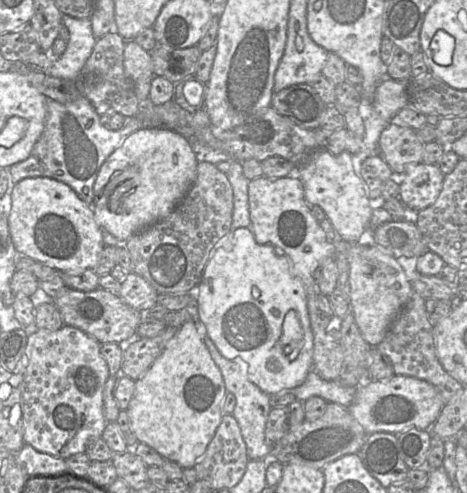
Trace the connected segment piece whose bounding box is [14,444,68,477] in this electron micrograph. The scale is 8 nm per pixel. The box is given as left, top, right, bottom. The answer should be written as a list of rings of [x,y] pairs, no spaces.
[[[24,444],[21,450],[14,454],[17,463],[30,477],[68,468],[64,459],[39,452],[28,444]]]

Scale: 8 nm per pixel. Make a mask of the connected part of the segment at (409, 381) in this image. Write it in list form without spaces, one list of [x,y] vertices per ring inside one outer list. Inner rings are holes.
[[[394,374],[385,380],[367,380],[359,385],[348,410],[367,434],[374,432],[397,434],[411,428],[430,429],[443,406],[444,402],[439,391],[429,382],[411,376]]]

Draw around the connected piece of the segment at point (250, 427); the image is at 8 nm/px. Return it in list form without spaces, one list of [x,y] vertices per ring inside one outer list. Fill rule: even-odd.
[[[208,335],[203,338],[203,341],[213,361],[221,371],[227,392],[232,393],[236,398],[236,405],[231,415],[238,422],[249,459],[263,459],[269,454],[269,448],[265,441],[265,428],[269,412],[272,409],[270,395],[263,392],[248,379],[247,364],[244,361],[237,362],[225,358]]]

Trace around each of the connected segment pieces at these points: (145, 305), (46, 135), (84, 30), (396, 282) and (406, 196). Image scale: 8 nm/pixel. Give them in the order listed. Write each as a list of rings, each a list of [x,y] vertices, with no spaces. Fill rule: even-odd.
[[[128,273],[121,283],[119,296],[136,311],[148,311],[158,304],[158,292],[146,279],[135,274]]]
[[[82,95],[66,103],[47,98],[46,110],[44,130],[29,157],[8,168],[8,186],[12,181],[16,184],[29,177],[53,178],[68,185],[82,201],[92,205],[93,187],[100,167],[128,137],[127,133],[133,127],[133,118],[127,118],[127,122],[120,130],[106,128],[100,123],[100,115],[91,102]]]
[[[62,15],[62,22],[69,31],[70,39],[64,53],[60,57],[52,55],[54,61],[49,69],[31,66],[35,71],[43,72],[51,77],[74,81],[92,54],[96,38],[88,18],[78,19]]]
[[[355,243],[348,253],[350,265],[350,306],[363,339],[377,347],[385,338],[398,312],[413,292],[411,282],[392,254],[377,245],[361,246]]]
[[[416,164],[399,178],[400,200],[408,210],[421,211],[437,200],[443,180],[436,164]]]

